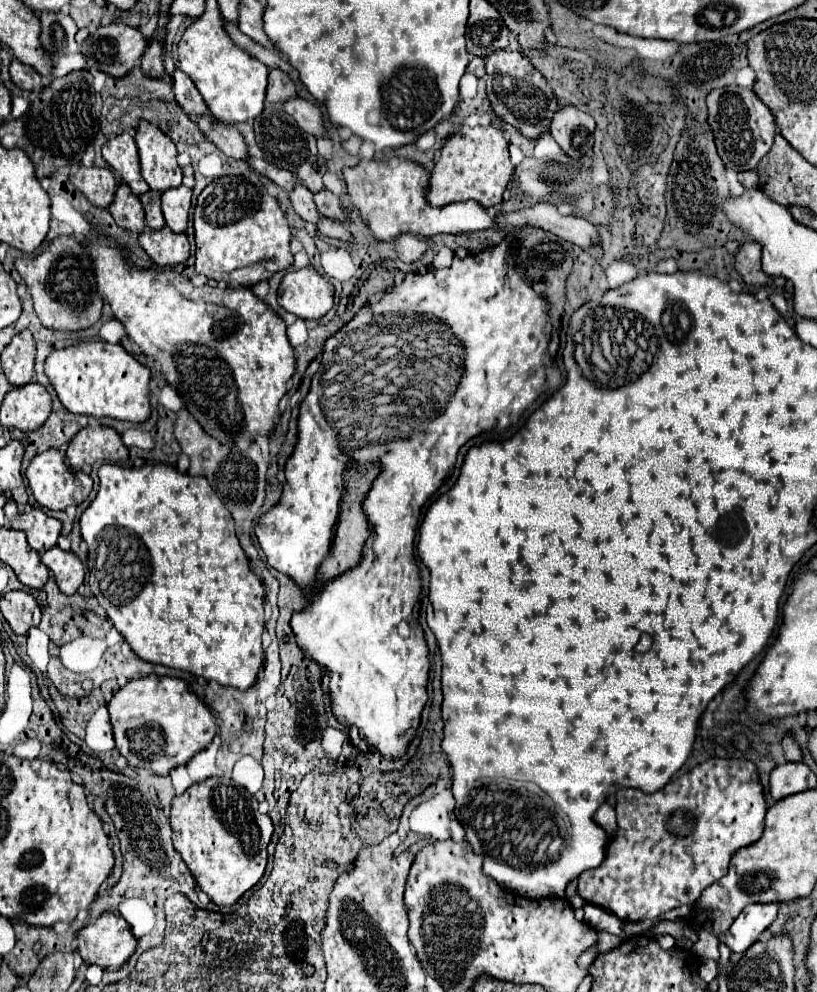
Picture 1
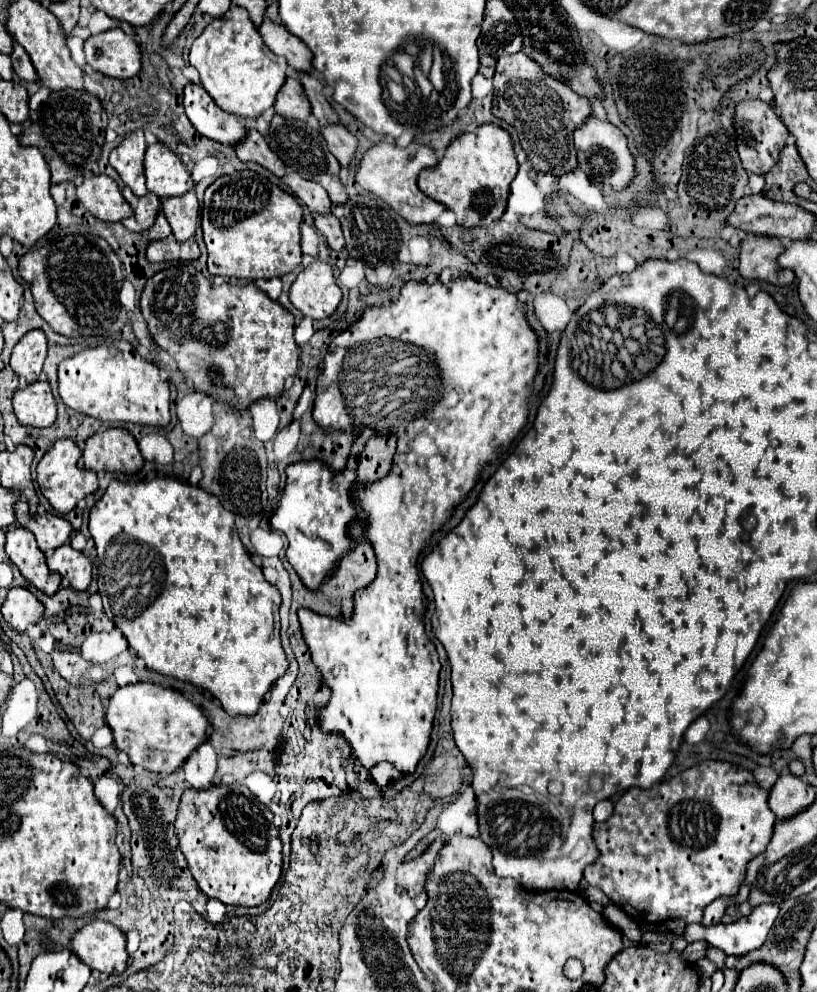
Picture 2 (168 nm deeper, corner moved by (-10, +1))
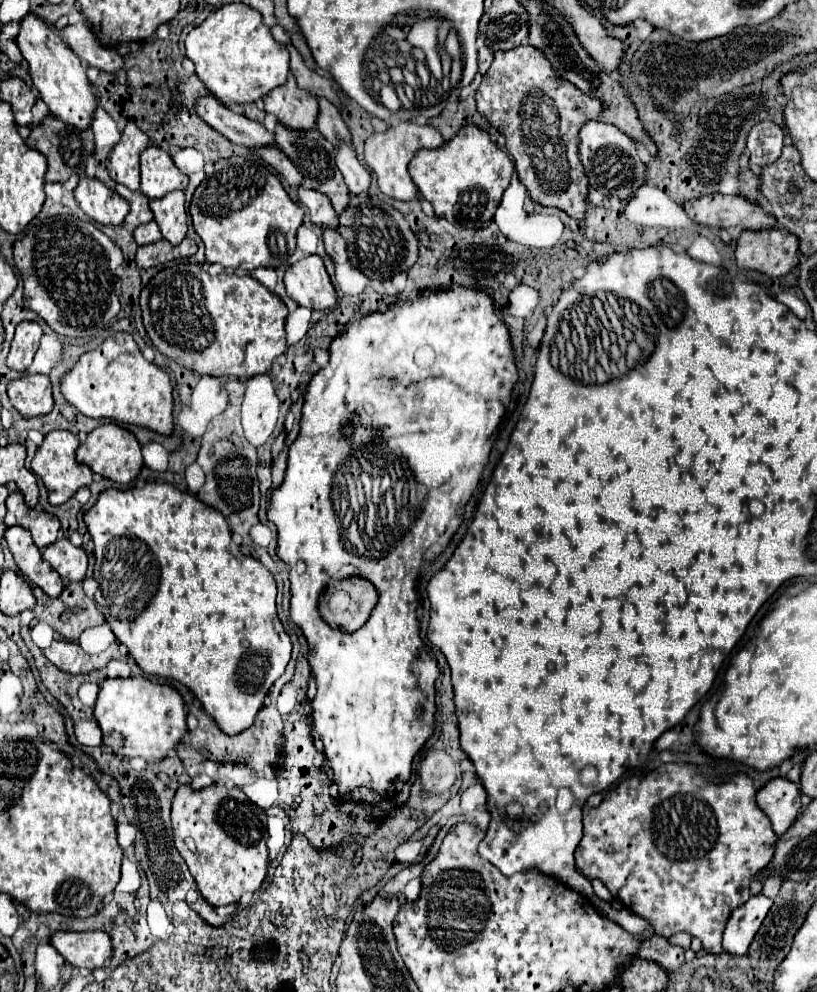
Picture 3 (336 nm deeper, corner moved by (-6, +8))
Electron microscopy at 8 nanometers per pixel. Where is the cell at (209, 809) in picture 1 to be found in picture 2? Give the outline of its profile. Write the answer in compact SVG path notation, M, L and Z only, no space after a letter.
M212 784L208 790L186 790L182 794L174 826L180 850L188 860L188 868L208 898L216 898L222 904L232 906L258 906L270 898L282 872L282 844L278 830L272 824L272 812L244 784Z

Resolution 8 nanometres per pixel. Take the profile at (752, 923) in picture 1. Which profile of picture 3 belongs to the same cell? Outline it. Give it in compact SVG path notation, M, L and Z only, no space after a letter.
M754 895L744 907L732 911L722 937L724 951L732 955L744 955L770 907L772 907L772 899L768 899L766 895Z

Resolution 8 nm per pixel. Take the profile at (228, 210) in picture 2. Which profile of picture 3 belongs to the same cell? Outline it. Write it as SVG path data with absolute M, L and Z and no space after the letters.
M230 157L230 159L218 159L214 163L214 173L208 175L196 189L192 203L190 203L190 215L196 233L206 245L206 261L208 263L220 263L222 267L242 269L242 271L254 271L258 267L282 267L290 259L290 255L296 249L296 229L302 225L304 211L300 205L296 205L288 193L284 191L282 183L260 159L244 159L244 157Z

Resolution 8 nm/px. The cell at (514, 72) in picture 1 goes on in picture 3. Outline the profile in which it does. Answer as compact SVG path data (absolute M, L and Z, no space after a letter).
M520 45L510 51L494 53L494 61L486 73L486 79L478 87L476 103L478 111L506 135L506 147L514 157L518 177L526 185L528 195L540 205L558 207L566 211L570 217L582 219L588 199L588 179L578 159L578 129L582 127L582 123L600 117L600 99L588 97L578 87L572 87L572 83L562 79L550 67L550 63L540 51L528 45Z

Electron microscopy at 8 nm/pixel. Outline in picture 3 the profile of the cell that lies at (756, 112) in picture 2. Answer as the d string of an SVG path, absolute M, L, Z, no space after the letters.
M760 121L752 127L746 139L746 155L752 165L768 165L776 161L784 147L784 131L772 121Z

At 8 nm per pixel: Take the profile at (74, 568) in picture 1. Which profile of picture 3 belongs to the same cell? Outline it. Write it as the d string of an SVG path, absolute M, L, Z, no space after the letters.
M66 537L48 545L42 557L52 565L52 569L60 573L62 579L82 581L86 575L86 567L88 567L86 553L80 547L72 545Z

